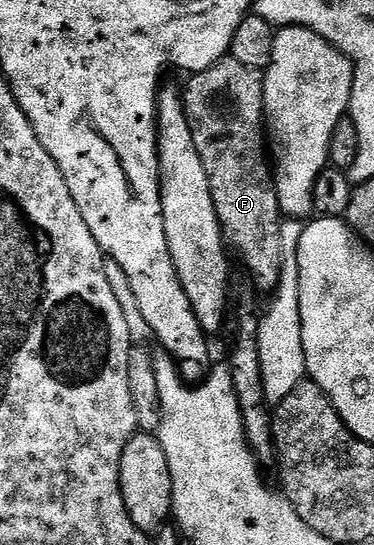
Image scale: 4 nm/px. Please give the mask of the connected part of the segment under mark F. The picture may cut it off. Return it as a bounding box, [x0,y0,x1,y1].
[183,58,287,289]

